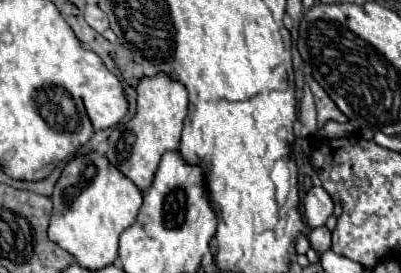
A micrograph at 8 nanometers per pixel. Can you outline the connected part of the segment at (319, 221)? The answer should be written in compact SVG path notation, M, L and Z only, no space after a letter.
M313 186L303 200L303 210L311 228L325 226L327 218L333 214L333 200L321 186Z

